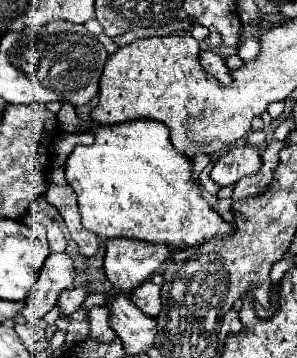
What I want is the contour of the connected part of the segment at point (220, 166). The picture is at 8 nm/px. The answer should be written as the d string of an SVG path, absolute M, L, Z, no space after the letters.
M237 146L229 152L225 152L211 170L211 180L219 186L231 186L241 176L251 176L259 172L261 158L259 150L255 146Z

